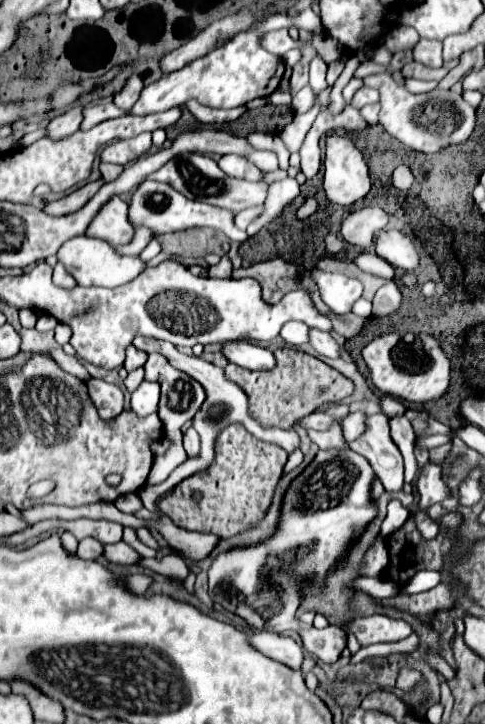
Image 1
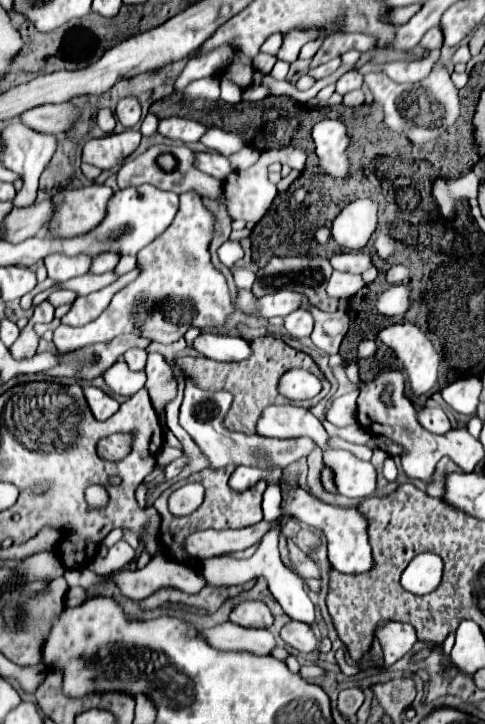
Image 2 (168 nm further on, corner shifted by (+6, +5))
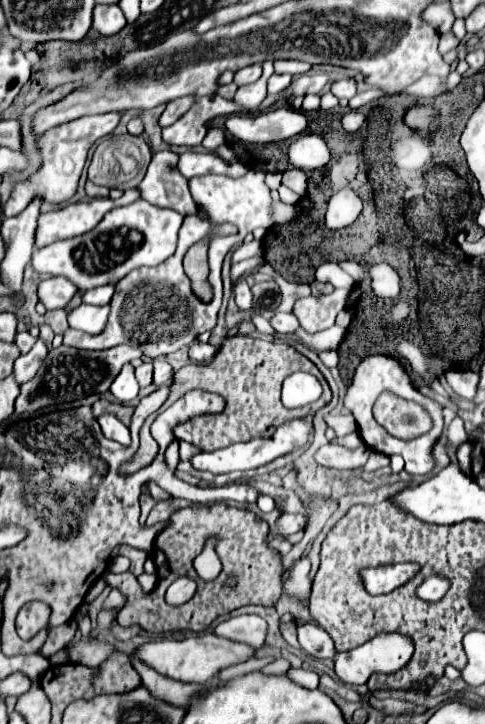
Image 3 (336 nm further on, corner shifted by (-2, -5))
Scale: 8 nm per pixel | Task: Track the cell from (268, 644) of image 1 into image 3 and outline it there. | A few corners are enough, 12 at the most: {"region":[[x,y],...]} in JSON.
{"region":[[215,632],[149,642],[135,654],[159,674],[205,684],[255,658]]}

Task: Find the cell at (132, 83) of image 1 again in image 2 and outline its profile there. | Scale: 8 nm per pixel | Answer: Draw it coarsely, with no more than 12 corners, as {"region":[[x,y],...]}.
{"region":[[137,98],[117,104],[117,120],[125,128],[141,120]]}

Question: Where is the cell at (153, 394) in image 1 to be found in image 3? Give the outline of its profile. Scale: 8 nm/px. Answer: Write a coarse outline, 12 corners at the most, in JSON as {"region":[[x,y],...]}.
{"region":[[125,364],[111,384],[111,394],[121,402],[133,402],[139,384],[133,366]]}

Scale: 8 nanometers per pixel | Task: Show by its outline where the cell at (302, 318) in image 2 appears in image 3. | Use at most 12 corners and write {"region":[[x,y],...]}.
{"region":[[275,314],[271,326],[283,334],[295,334],[301,326],[293,314]]}

